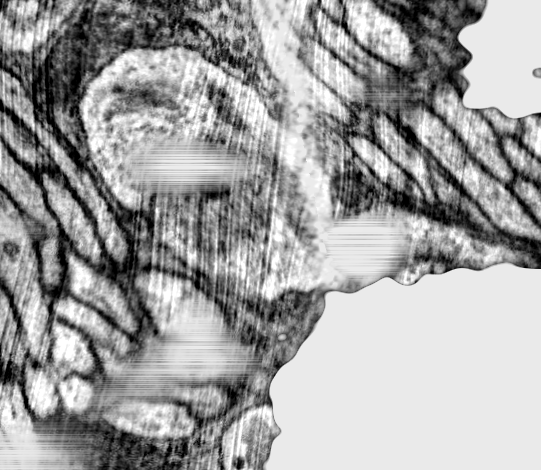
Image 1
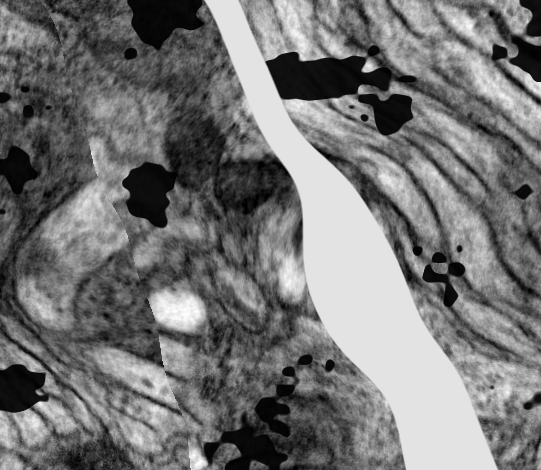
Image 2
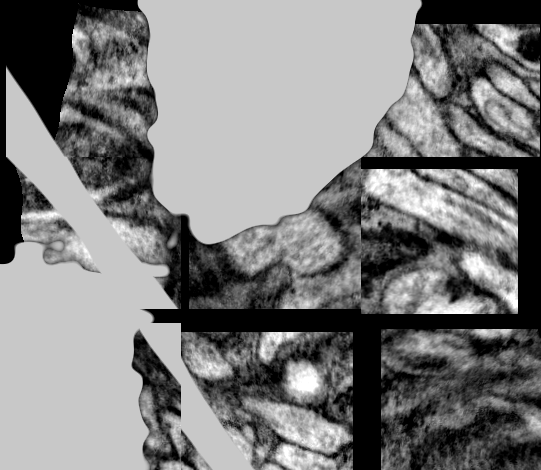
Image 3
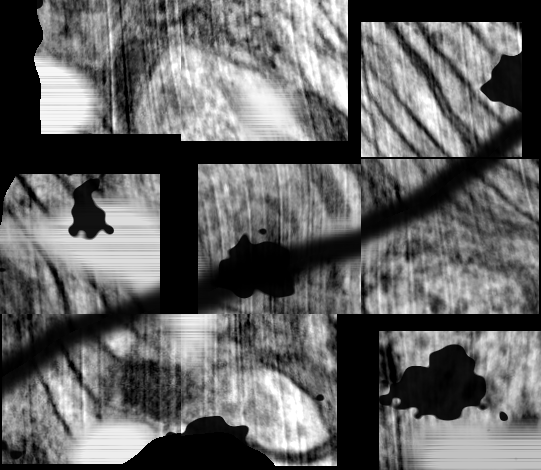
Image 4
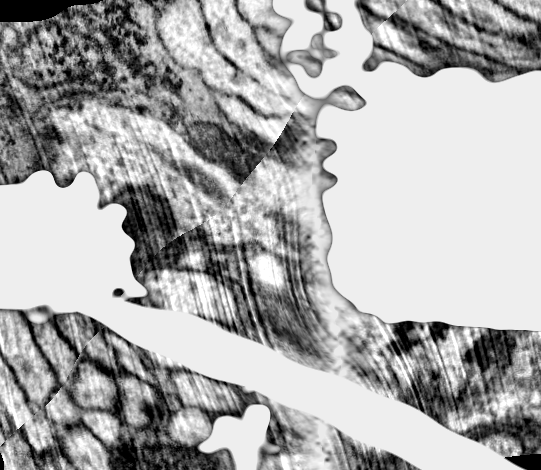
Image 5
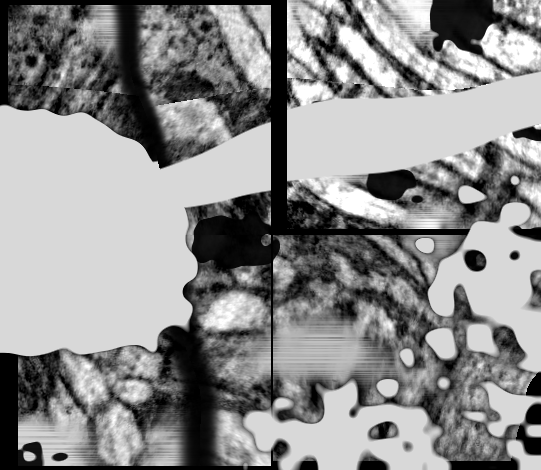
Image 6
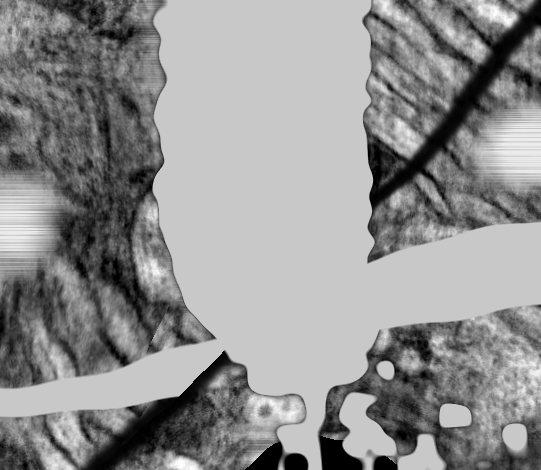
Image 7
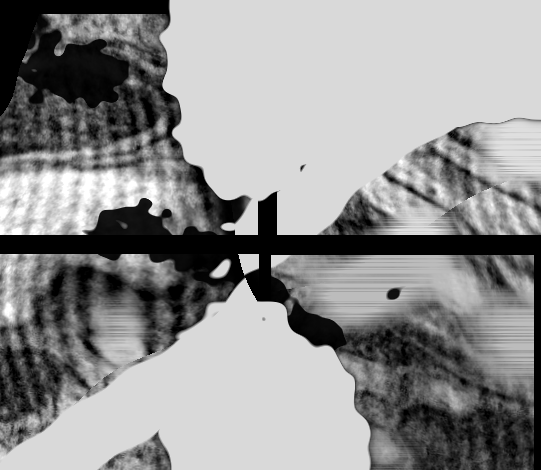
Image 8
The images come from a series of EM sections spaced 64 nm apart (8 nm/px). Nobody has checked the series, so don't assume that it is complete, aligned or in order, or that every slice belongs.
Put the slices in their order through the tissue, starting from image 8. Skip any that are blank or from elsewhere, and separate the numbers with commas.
8, 3, 2, 7, 6, 5, 4, 1

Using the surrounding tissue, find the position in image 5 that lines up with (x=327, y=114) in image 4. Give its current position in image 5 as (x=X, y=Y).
(x=224, y=136)

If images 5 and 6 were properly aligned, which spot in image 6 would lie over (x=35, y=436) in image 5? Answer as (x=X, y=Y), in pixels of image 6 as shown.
(x=52, y=411)

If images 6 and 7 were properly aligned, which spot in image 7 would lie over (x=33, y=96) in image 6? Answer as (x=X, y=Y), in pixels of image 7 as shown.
(x=1, y=139)

